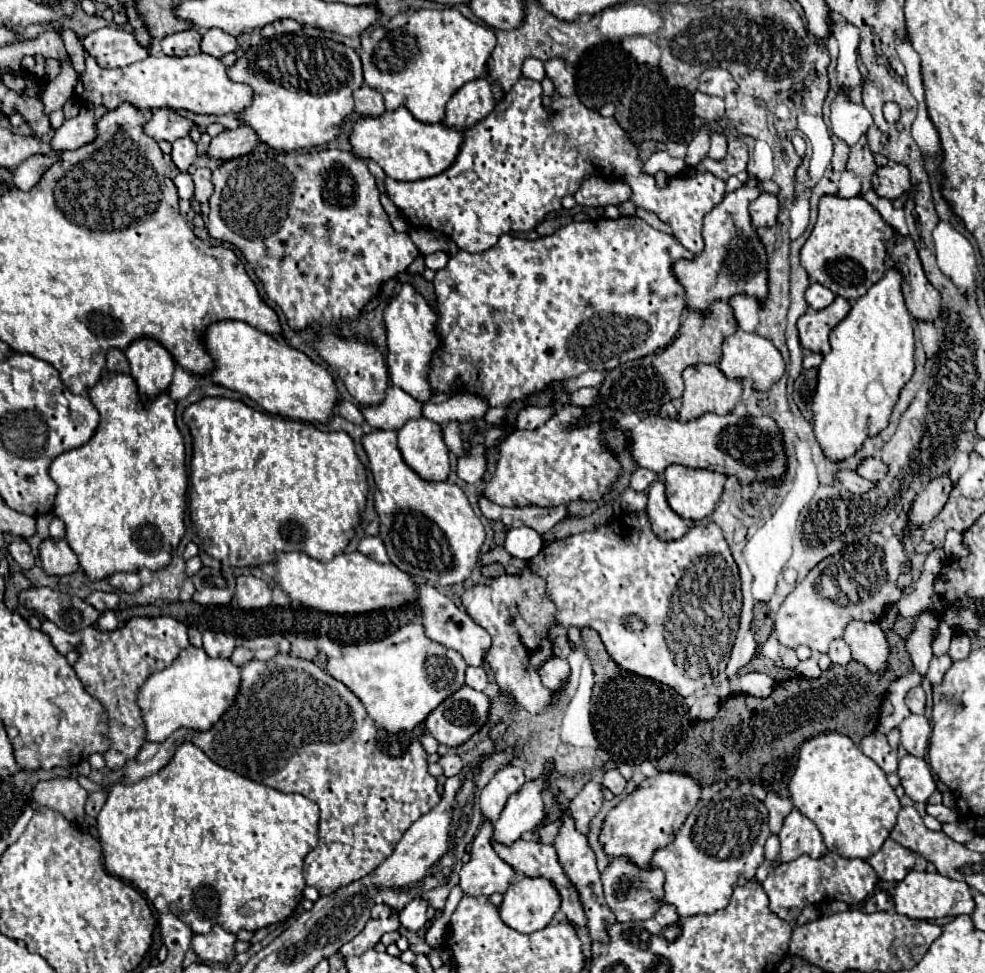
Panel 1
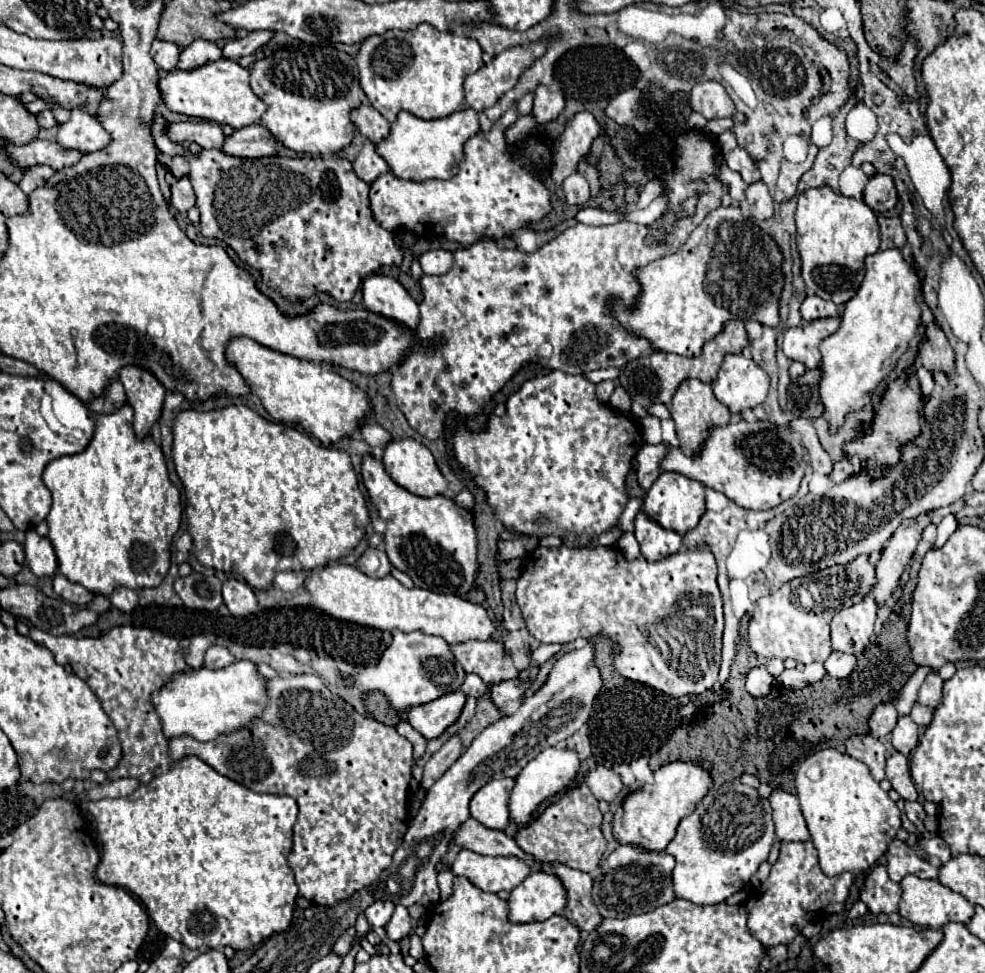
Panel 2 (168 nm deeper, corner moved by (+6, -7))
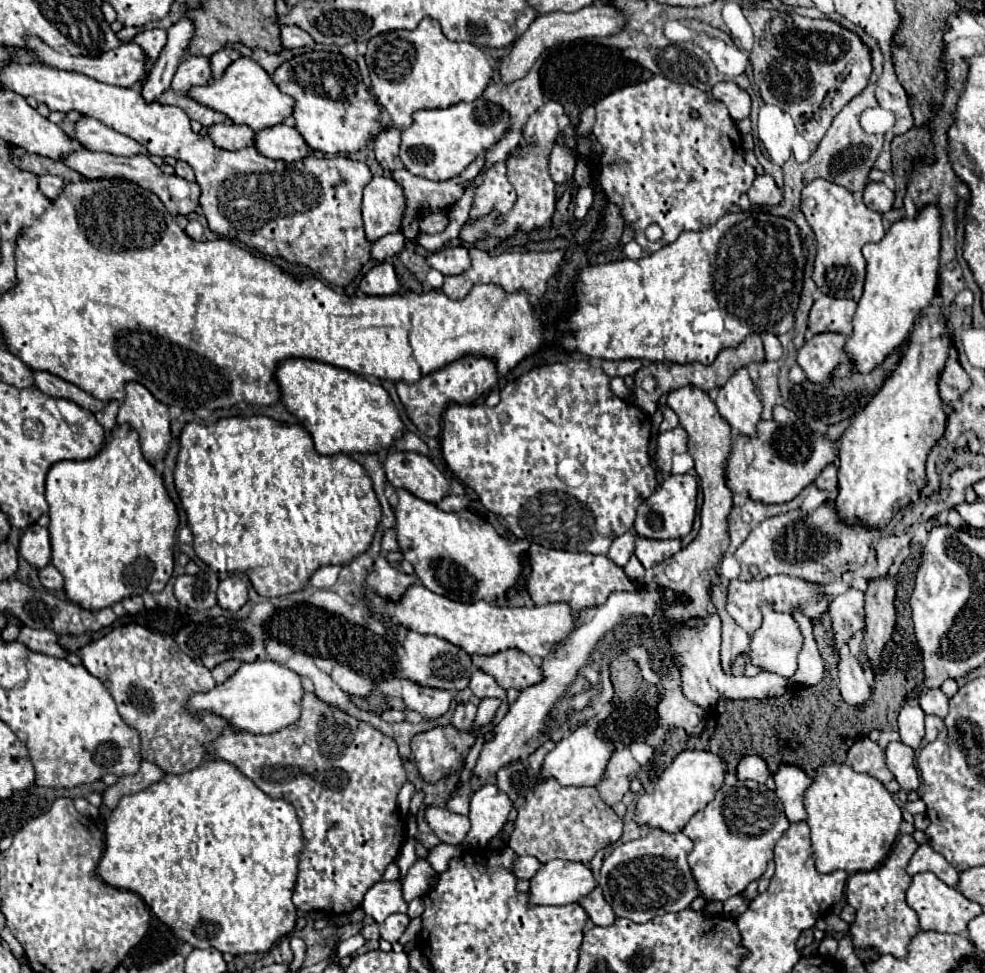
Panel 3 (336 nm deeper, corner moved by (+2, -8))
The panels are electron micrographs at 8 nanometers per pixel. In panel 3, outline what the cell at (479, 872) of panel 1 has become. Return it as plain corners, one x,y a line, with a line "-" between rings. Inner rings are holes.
519,856
515,860
515,864
511,866
511,870
517,876
517,880
531,880
539,868
541,868
541,864
533,856

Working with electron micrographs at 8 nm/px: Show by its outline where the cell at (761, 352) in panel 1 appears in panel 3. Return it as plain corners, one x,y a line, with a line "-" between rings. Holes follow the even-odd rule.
745,366
737,368
729,382
719,388
715,404
719,408
719,414
731,424
731,428
737,428
741,434
755,436
755,424
761,418
763,404

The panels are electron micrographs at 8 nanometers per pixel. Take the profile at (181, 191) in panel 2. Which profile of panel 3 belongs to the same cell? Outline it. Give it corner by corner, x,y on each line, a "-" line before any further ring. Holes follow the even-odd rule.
75,150
75,152
65,152
61,162
69,168
73,168
75,172
79,172
81,176
85,178
125,178
133,184
139,184
151,192
155,192
161,202
165,204
165,208
173,214
173,216
179,216
179,214
191,214
195,212
197,204
199,204
199,184
197,182
187,182
179,176
169,176
165,172
161,172
161,168
157,168
149,156
145,154
139,154
139,156
113,156
113,154
105,154
105,152
91,152
91,150

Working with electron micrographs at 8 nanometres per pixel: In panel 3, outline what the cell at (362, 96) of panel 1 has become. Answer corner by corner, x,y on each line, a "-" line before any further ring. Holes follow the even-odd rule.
387,126
383,128
375,140
373,140
373,148
375,148
375,156
379,160
379,164
389,172
389,170
397,170
403,168
401,160
399,160
399,130
395,126

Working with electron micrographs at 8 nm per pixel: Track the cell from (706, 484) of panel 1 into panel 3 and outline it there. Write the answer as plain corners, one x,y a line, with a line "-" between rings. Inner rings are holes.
671,474
661,484
657,492
653,492
637,510
635,530
645,538
683,538
691,532
697,510
697,480
691,474

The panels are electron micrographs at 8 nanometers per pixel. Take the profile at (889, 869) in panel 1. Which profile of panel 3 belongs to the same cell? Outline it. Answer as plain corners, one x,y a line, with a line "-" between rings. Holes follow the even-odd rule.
919,846
913,858
907,864
907,874
919,874
919,872
933,872
939,880
943,880
947,886
955,886
959,880
957,870
941,856
937,854
931,846

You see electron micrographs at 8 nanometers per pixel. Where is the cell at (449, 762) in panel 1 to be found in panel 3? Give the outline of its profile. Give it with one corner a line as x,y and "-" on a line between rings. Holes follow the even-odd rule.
459,704
455,708
451,724
459,732
471,732
473,730
473,722
475,722
475,714
477,714
477,706
473,706
473,704

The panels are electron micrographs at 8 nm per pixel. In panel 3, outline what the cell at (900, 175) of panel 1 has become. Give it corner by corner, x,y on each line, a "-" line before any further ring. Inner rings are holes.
869,182
865,186
865,194
863,194
863,202
867,208
875,210
875,212
889,212
893,208
893,192
883,184
883,182

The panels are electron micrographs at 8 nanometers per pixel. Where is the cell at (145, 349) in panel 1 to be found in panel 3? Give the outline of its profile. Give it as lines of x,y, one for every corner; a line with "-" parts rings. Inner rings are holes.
129,382
125,390
127,396
119,410
117,422
129,422
137,430
143,456
155,464
165,456
171,440
169,408
155,400
155,396
151,396
151,392
139,382

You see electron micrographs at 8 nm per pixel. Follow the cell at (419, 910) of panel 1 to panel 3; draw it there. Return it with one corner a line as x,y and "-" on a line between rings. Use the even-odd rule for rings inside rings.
391,914
381,926
381,938
387,942
397,942
409,924
407,914

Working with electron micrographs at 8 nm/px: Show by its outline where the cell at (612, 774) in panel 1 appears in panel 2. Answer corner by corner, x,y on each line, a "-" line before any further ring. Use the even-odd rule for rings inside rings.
595,767
593,771
589,771
587,775
587,787
591,789
591,793
597,797
597,799
603,799
603,801
613,801
617,797
617,793
623,789
623,783
621,783
621,777
609,769
609,767

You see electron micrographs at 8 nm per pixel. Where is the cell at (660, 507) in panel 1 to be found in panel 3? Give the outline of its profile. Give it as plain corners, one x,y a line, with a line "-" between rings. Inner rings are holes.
635,534
635,556
645,568
653,568
681,550
681,540
649,540

